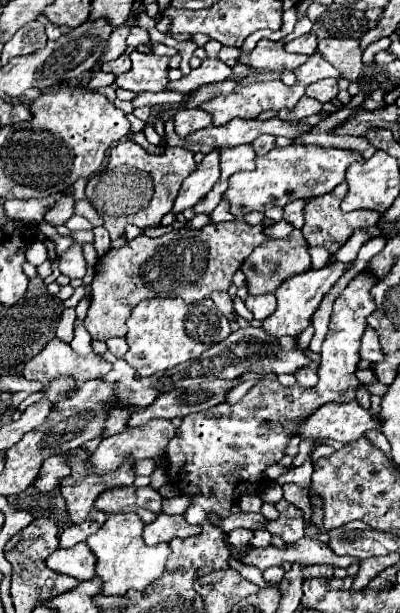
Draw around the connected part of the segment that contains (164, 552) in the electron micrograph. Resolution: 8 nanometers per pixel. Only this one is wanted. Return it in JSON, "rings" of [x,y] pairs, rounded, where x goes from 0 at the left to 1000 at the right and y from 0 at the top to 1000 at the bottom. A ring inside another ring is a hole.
{"rings":[[[293,837],[273,840],[263,856],[243,869],[218,876],[213,886],[223,889],[228,902],[243,912],[238,935],[258,951],[253,971],[313,971],[313,964],[323,961],[358,964],[383,948],[403,945],[428,896],[418,886],[393,892],[363,889],[353,869],[358,869],[358,850],[348,847],[343,837]]]}

